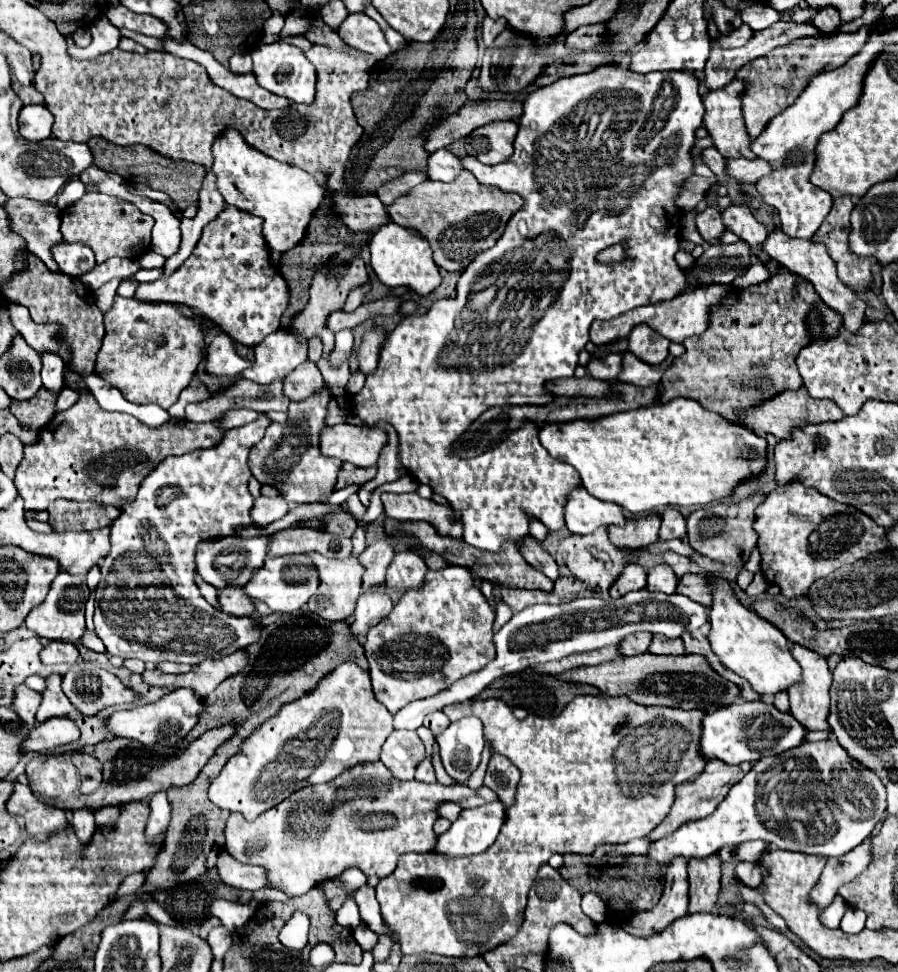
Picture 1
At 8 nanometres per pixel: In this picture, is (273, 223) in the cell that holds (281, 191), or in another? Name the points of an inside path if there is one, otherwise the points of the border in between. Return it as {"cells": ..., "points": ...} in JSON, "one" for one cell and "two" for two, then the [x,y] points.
{"cells":"one","points":[[276,207]]}

